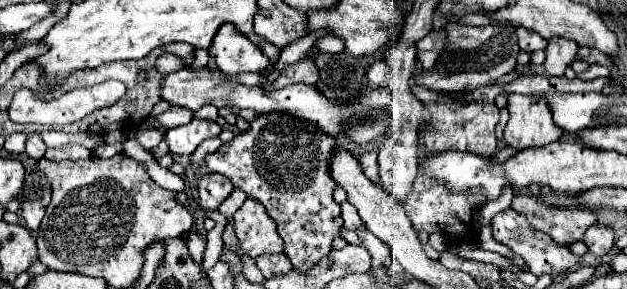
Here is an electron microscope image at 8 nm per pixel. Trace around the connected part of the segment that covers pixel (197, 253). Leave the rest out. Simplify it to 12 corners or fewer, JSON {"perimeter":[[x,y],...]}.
{"perimeter":[[189,232],[187,246],[191,258],[201,264],[205,238]]}

